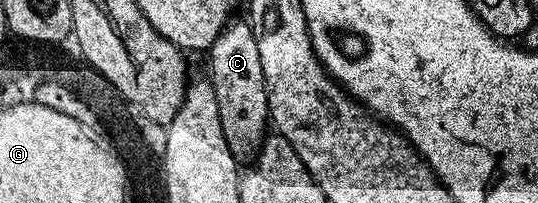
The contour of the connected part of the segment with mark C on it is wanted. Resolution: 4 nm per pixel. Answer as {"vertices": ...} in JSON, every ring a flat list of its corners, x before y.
{"vertices":[[231,20,208,50,208,80,216,91,216,107,220,107,220,127,235,158,253,158,268,133,268,95,264,67,260,67,260,47,256,47,254,31,245,20]]}

